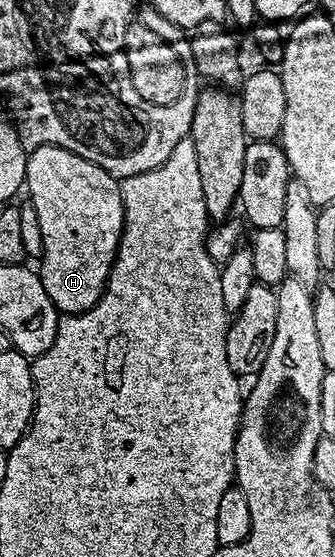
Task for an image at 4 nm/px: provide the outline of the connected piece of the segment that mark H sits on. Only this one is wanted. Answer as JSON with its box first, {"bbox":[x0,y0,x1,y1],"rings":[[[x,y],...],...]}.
{"bbox":[25,146,125,314],"rings":[[[41,146],[29,151],[25,185],[30,186],[32,208],[38,215],[42,236],[41,268],[38,275],[52,304],[62,314],[82,314],[93,308],[105,290],[110,270],[117,258],[118,245],[125,229],[125,210],[121,183],[113,174],[70,150]]]}

